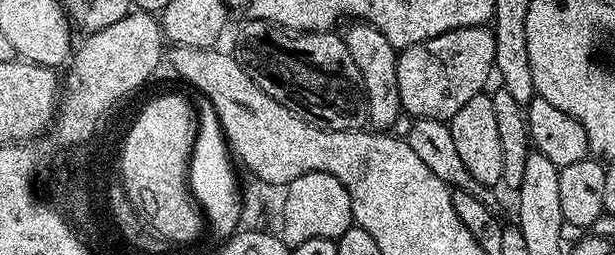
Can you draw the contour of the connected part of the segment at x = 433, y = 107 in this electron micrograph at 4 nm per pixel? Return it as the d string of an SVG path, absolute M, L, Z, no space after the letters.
M486 25L457 28L441 36L433 36L421 44L406 46L398 51L397 88L401 92L401 104L412 119L437 118L449 120L461 107L469 104L473 96L484 93L486 84L495 70L495 32Z

